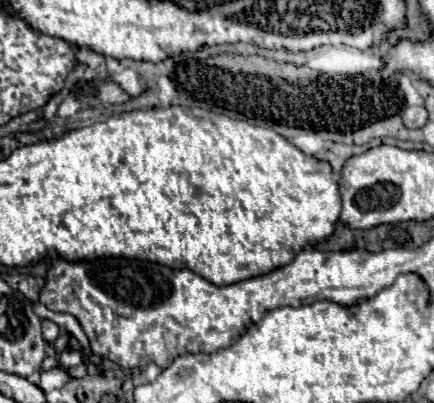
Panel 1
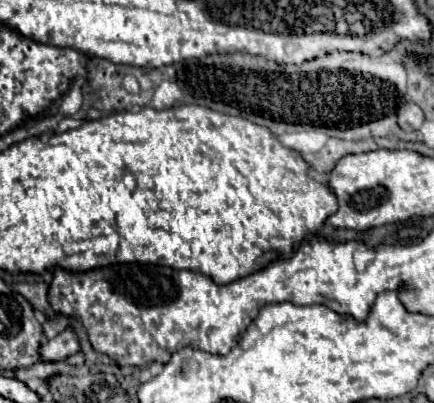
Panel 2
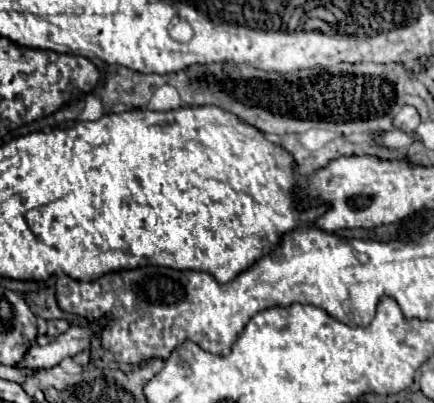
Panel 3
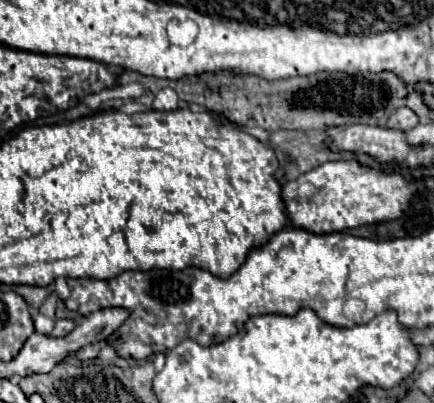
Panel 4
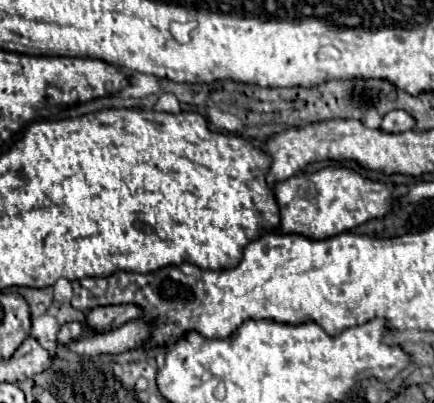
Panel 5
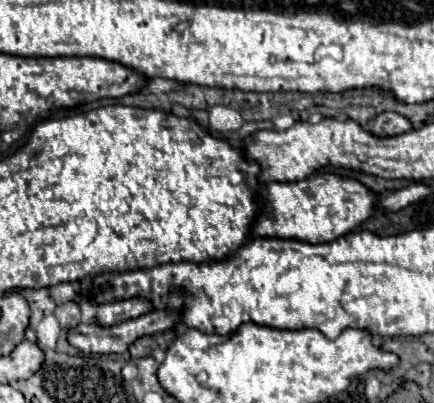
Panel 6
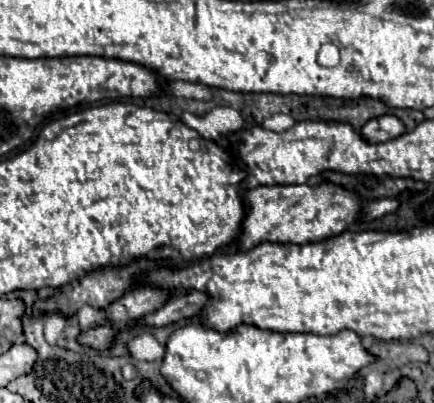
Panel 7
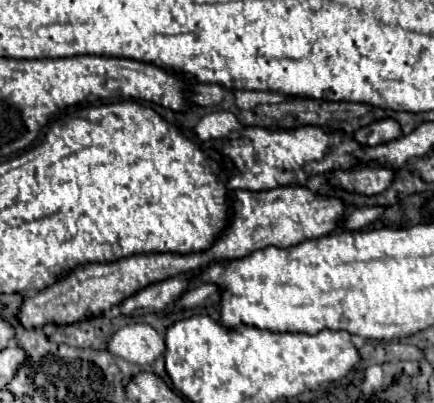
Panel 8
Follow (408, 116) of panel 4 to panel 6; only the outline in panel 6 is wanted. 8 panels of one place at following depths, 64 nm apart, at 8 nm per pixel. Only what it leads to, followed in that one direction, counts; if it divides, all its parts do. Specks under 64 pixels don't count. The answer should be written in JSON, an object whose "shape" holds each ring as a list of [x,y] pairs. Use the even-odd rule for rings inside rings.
{"shape":[[[384,112],[384,114],[376,116],[374,126],[370,128],[370,132],[376,136],[396,136],[396,134],[404,134],[408,130],[412,130],[410,120],[396,112]]]}

